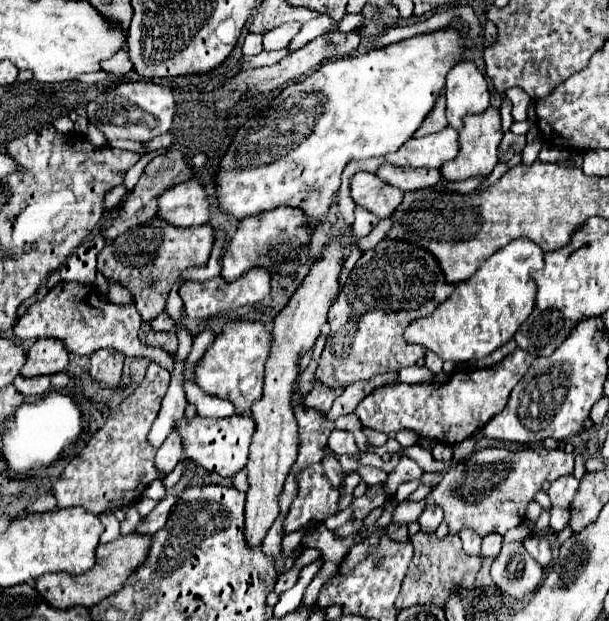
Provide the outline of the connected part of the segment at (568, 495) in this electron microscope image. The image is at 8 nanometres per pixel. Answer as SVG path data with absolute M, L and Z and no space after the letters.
M574 474L562 476L562 478L558 478L556 482L552 482L552 486L550 486L550 490L548 490L548 496L550 496L550 500L552 500L552 506L570 508L572 500L574 500L574 494L578 492L580 482L582 482L582 480L578 480Z

